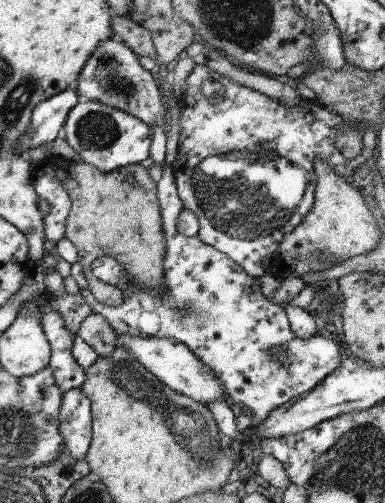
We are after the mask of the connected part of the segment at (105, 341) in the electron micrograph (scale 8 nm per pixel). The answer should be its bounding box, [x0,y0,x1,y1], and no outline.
[77,313,118,356]

